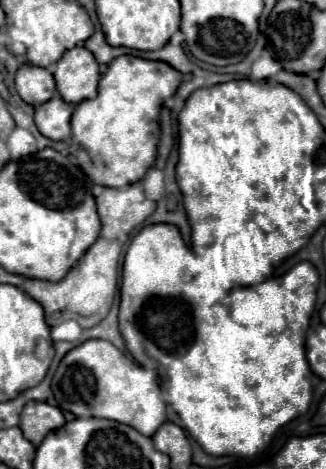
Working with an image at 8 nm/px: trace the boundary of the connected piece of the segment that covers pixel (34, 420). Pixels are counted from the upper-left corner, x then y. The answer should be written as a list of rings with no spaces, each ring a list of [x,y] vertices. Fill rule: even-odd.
[[[28,402],[20,414],[20,428],[24,436],[36,446],[48,432],[64,426],[64,422],[66,420],[60,408],[50,406],[46,402]]]

